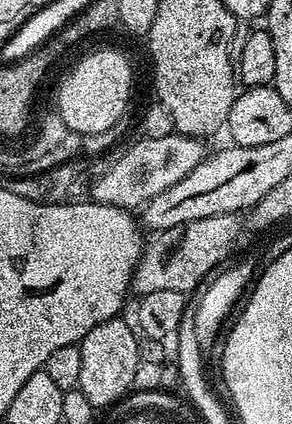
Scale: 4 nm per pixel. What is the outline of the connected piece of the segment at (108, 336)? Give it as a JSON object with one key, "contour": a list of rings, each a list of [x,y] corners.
{"contour":[[[123,317],[106,318],[97,321],[94,328],[78,343],[81,350],[82,372],[78,389],[90,400],[90,404],[103,408],[119,403],[133,389],[132,381],[142,367],[140,357],[141,339],[131,325],[123,322]]]}

